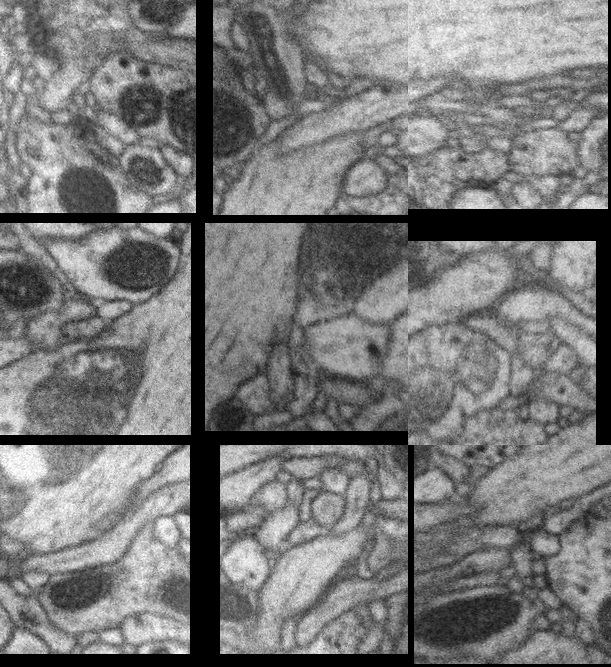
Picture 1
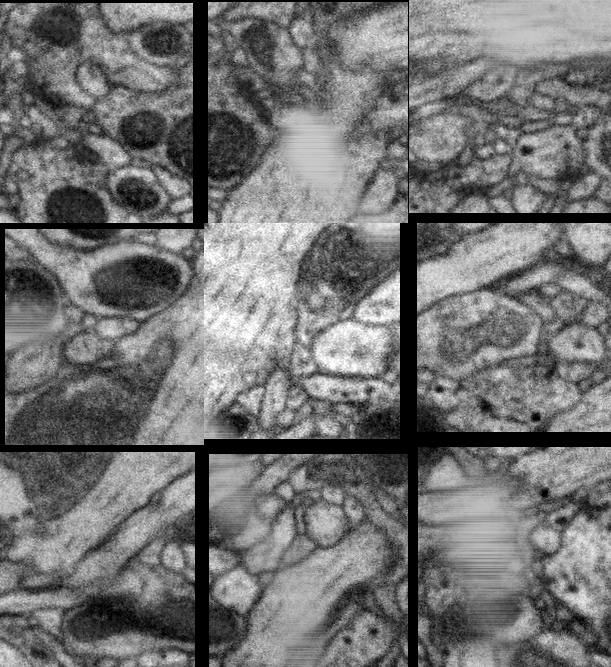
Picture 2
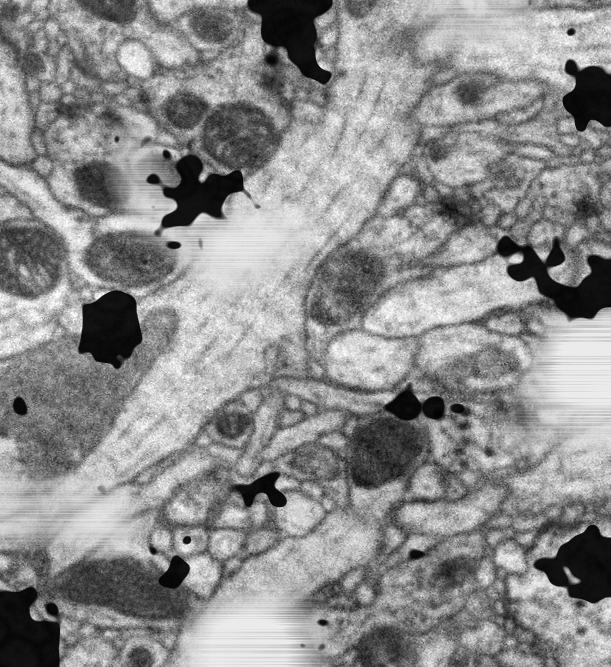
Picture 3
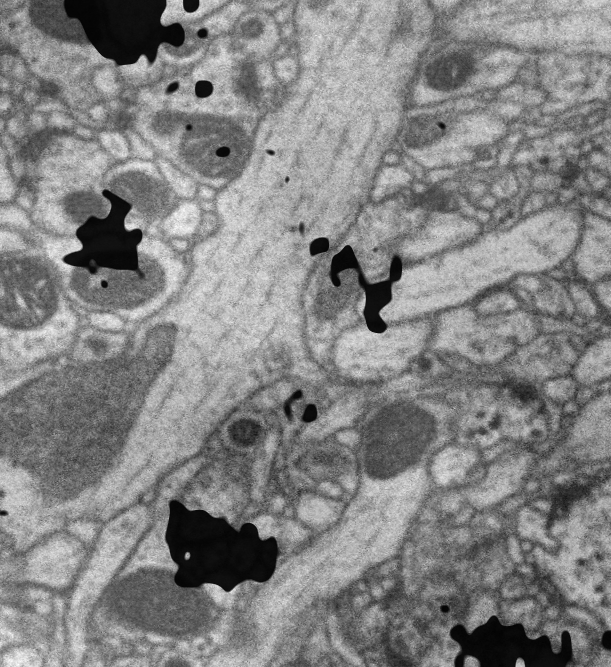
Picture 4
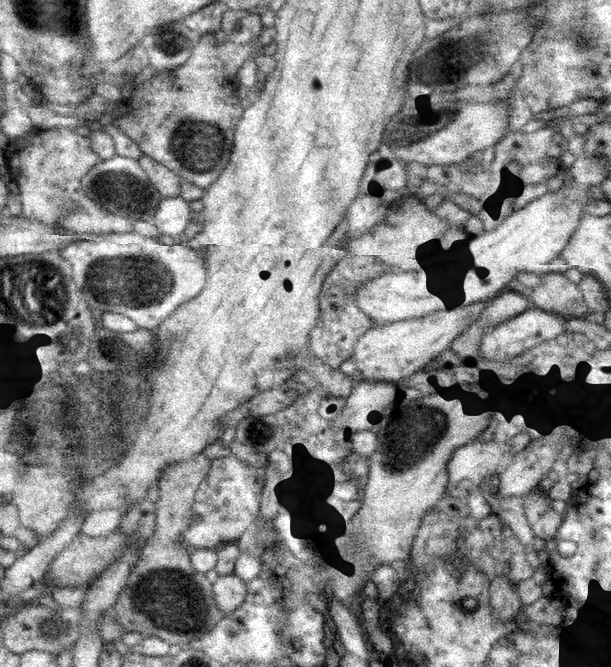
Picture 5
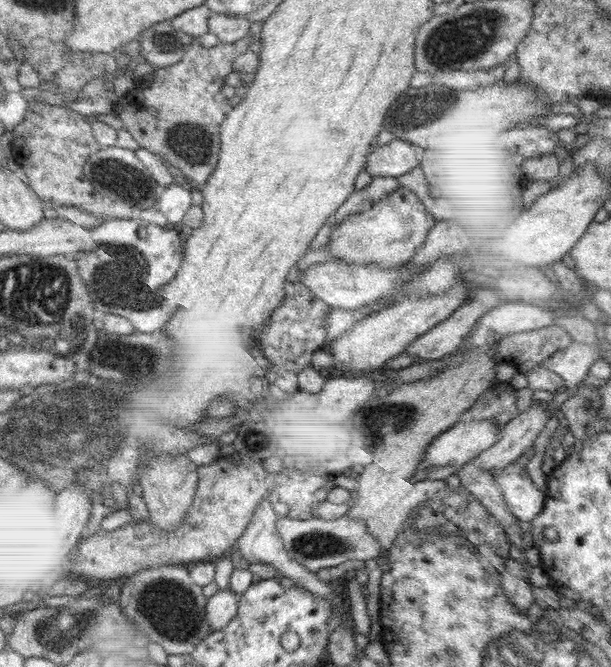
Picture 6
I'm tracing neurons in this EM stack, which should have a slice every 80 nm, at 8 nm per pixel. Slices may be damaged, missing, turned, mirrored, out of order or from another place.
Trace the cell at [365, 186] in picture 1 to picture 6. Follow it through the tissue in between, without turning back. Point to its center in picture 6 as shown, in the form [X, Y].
[395, 158]

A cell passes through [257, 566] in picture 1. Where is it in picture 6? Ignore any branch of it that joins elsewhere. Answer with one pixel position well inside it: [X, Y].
[220, 609]

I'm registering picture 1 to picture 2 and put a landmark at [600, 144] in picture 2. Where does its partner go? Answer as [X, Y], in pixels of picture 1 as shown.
[597, 144]

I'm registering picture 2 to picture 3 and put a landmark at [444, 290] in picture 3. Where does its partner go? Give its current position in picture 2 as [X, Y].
[447, 262]

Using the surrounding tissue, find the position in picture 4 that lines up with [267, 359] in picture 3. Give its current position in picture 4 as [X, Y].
[270, 363]

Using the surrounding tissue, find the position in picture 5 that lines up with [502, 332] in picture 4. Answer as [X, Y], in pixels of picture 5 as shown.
[515, 333]

